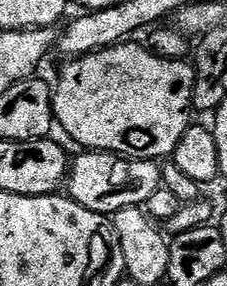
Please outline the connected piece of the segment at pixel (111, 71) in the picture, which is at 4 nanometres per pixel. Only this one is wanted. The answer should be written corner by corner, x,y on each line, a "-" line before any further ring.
138,42
113,44
87,56
67,59
58,85
55,83
52,88
54,118
57,127
82,144
78,146
83,149
114,152
132,160
161,161
173,157
184,130
192,123
194,69
186,60
166,60
149,47
134,43

